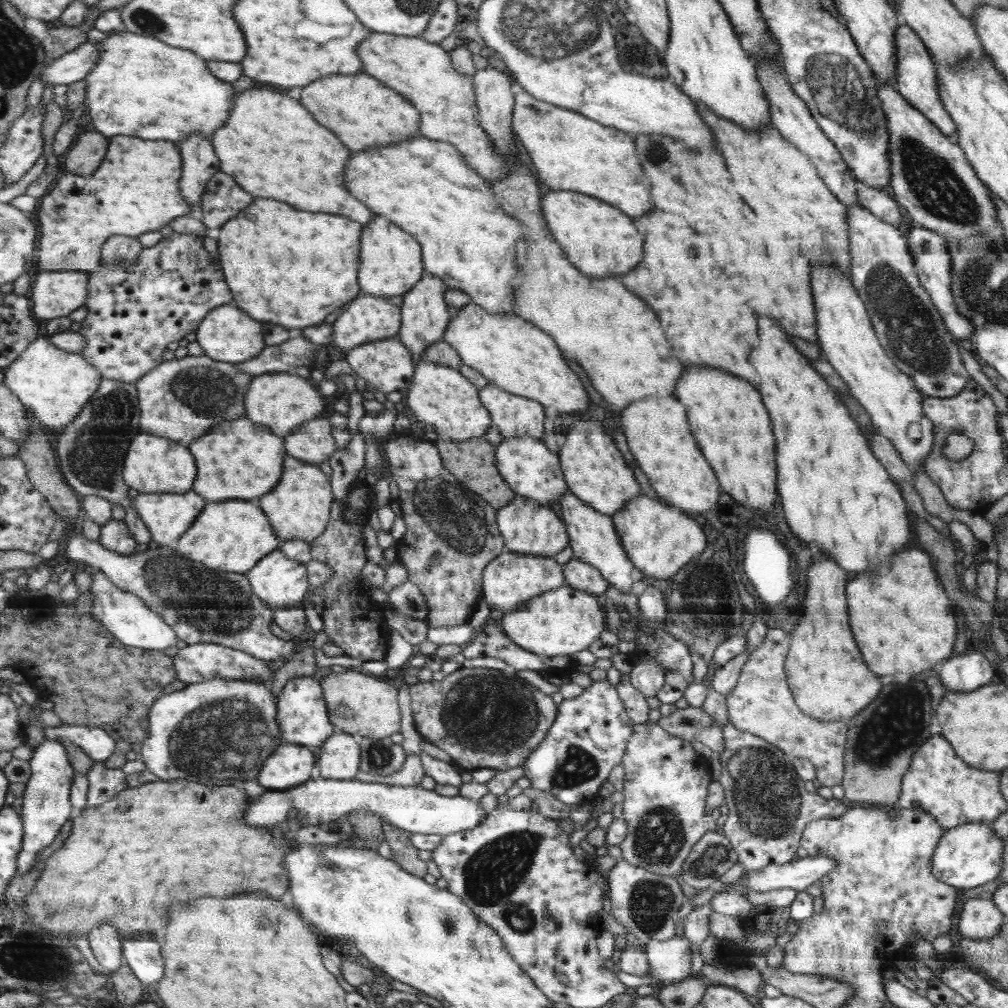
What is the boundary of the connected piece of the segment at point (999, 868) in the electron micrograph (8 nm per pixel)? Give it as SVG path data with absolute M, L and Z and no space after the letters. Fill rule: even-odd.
M968 823L947 831L948 836L944 836L940 848L936 848L936 876L940 876L940 881L966 890L991 883L1002 874L1006 867L1003 860L1006 840L994 833L992 825Z

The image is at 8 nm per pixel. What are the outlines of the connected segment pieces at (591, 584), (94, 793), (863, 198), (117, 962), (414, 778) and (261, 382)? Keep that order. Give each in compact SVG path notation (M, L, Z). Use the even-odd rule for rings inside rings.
M572 558L564 564L564 576L567 577L568 585L601 597L606 591L608 592L610 586L599 568L576 558Z
M96 762L87 776L91 781L89 805L92 808L100 807L130 788L126 783L126 772L109 768L105 762Z
M855 179L858 188L859 203L868 211L875 213L877 217L888 221L888 224L900 227L900 208L898 204L890 198L886 191L870 186Z
M104 924L96 927L89 935L91 948L97 961L110 972L116 972L124 965L124 938L120 929L114 924Z
M410 754L410 756L405 756L405 762L402 769L391 776L376 776L360 771L360 776L357 776L357 780L360 780L360 782L370 782L388 786L410 787L420 785L424 775L421 756Z
M282 371L255 376L247 394L248 418L272 428L272 432L276 432L278 436L287 437L292 431L299 430L304 423L320 417L324 406L321 394L318 394L305 378L298 378L294 372L286 374L286 371Z

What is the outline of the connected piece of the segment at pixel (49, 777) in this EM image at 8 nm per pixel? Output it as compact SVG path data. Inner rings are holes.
M62 739L45 740L34 749L30 760L33 769L33 778L27 783L23 794L22 808L23 822L26 828L24 848L19 856L19 872L28 874L36 867L36 862L42 850L52 846L63 831L64 826L73 818L72 790L75 782L75 769L71 764L71 756Z

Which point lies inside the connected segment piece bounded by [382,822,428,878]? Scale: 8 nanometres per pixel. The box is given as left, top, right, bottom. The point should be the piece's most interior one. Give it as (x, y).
(403, 851)

